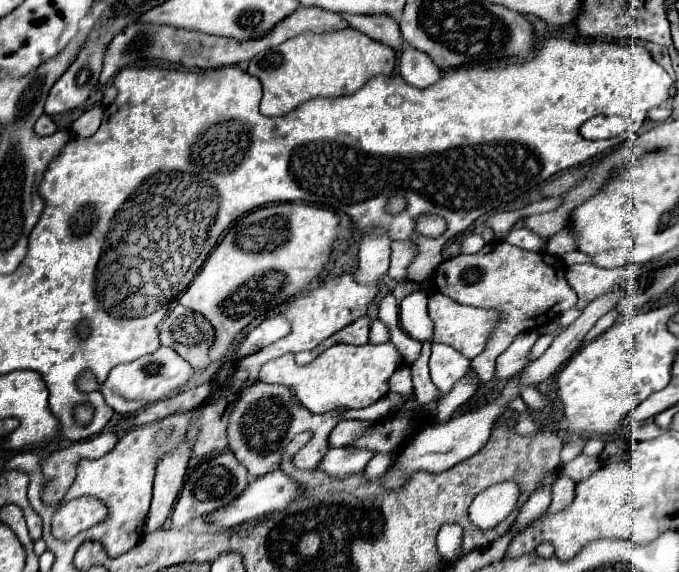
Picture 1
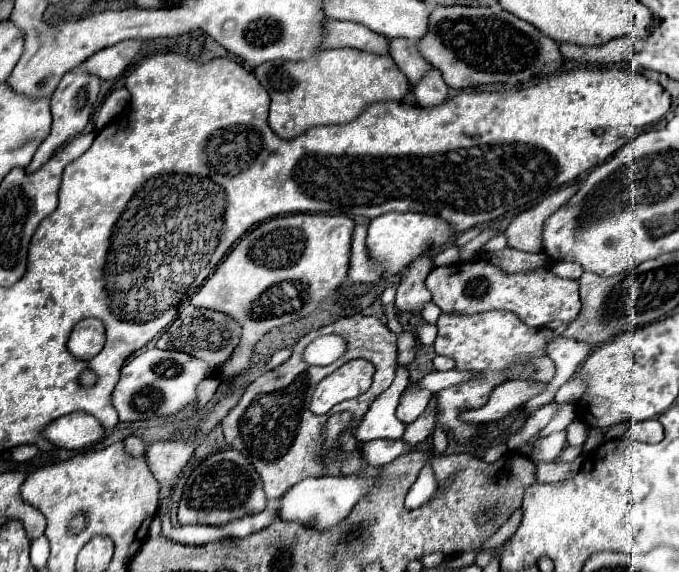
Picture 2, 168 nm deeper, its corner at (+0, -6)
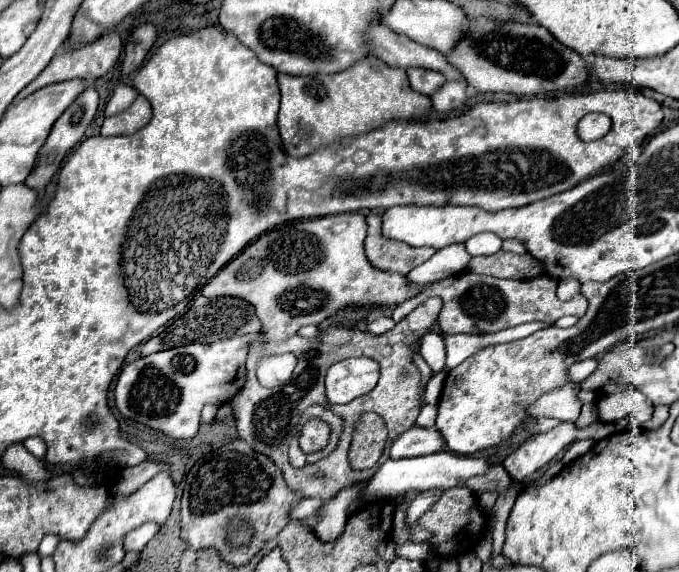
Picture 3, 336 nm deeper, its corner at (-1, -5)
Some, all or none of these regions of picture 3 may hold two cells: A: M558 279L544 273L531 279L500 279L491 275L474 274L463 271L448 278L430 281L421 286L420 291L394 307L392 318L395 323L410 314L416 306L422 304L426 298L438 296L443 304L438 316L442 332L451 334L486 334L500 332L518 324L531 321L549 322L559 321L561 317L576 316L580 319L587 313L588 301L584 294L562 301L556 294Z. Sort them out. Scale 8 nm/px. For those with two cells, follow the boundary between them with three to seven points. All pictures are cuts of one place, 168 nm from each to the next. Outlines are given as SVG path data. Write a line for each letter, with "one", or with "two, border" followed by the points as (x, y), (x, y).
A: one

